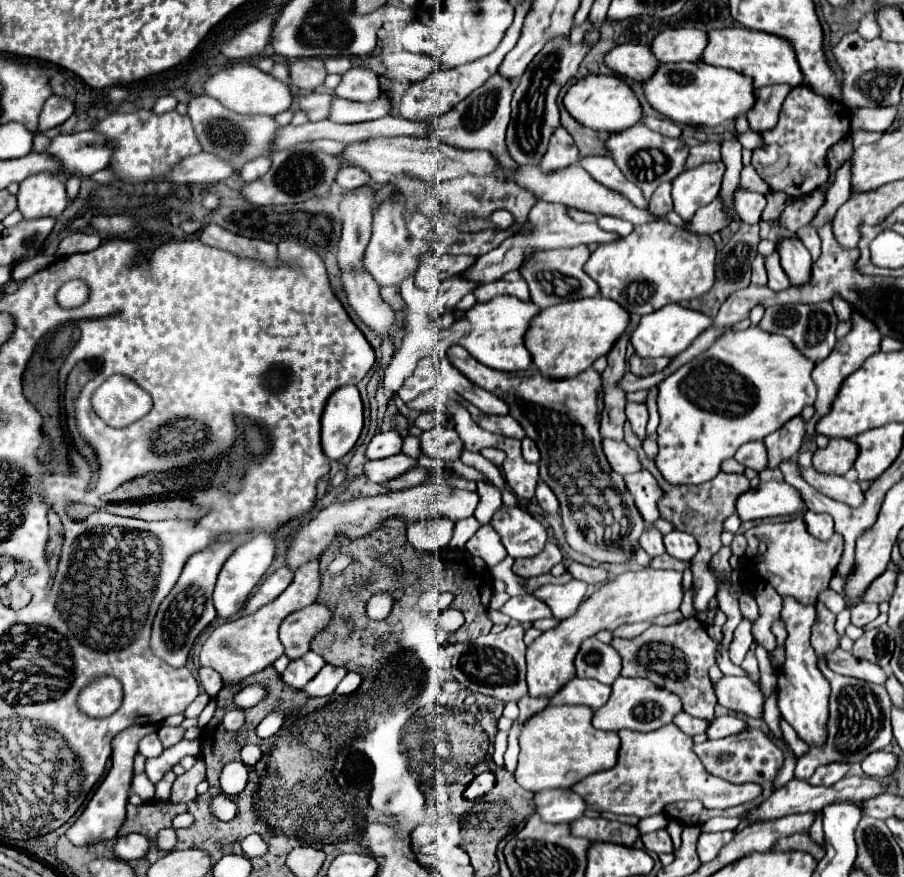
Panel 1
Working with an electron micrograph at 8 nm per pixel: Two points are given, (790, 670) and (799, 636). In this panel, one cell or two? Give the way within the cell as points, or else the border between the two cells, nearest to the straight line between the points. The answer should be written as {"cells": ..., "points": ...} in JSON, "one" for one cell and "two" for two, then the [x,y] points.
{"cells":"one","points":[[795,665]]}

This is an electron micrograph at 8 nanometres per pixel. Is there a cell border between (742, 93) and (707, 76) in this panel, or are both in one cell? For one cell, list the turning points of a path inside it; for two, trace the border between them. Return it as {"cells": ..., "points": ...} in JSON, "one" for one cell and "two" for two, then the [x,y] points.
{"cells":"one","points":[[727,87]]}

